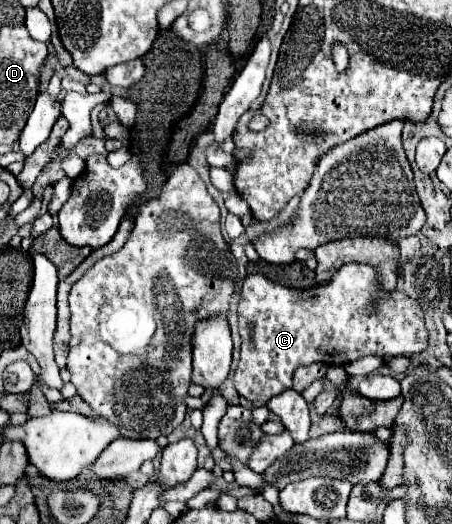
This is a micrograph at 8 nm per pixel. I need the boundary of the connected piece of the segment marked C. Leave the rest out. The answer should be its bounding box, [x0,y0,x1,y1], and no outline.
[235,265,427,401]

